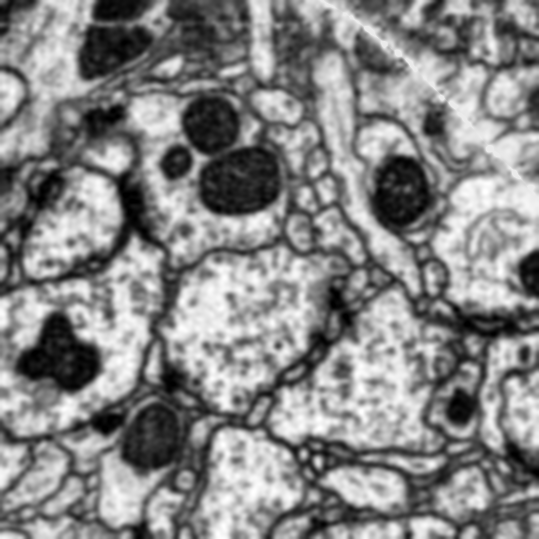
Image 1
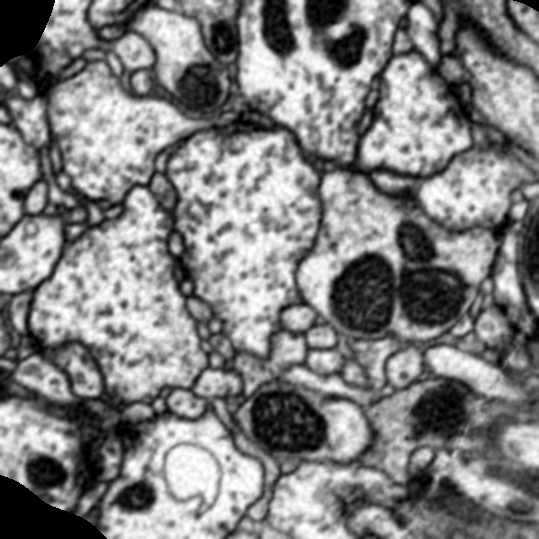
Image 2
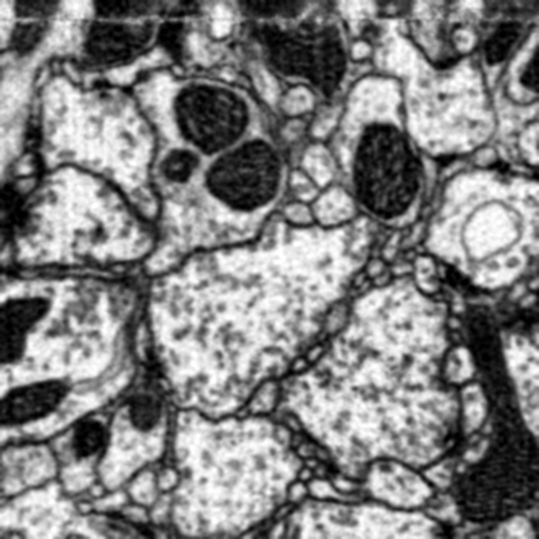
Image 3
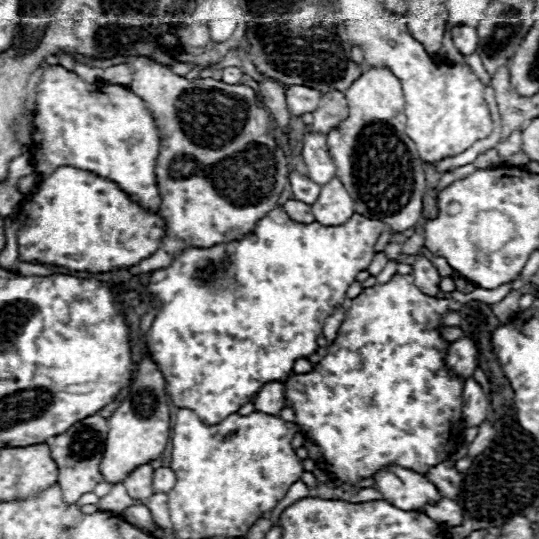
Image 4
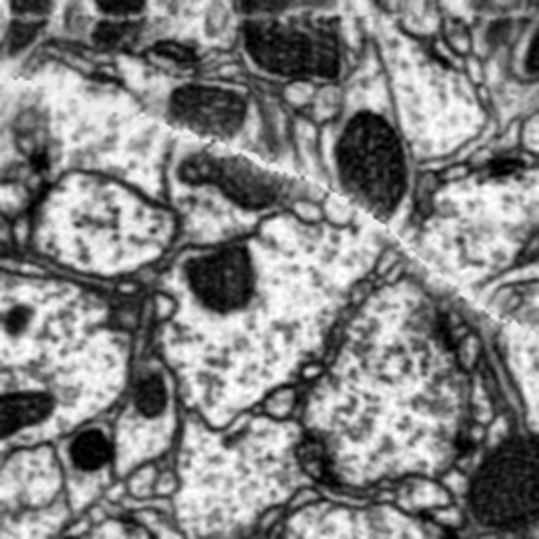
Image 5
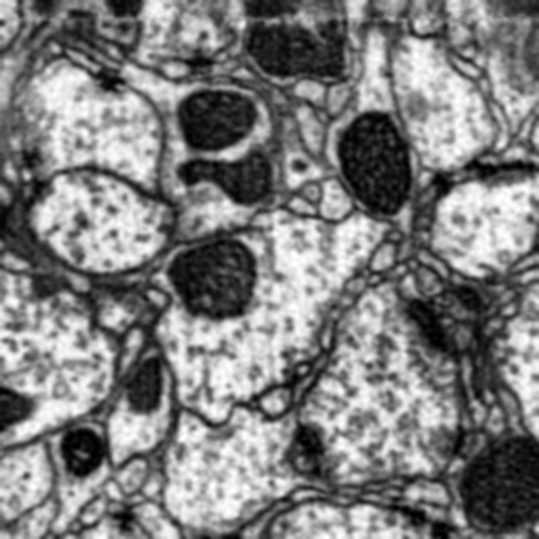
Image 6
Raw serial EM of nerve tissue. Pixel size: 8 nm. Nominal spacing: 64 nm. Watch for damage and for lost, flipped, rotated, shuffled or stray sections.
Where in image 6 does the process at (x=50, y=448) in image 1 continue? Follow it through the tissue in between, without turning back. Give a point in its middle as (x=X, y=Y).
(x=23, y=478)

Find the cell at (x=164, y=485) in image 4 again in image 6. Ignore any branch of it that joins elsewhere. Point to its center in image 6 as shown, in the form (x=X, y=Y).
(x=156, y=482)

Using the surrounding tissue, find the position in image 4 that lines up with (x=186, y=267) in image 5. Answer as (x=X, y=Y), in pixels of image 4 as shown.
(x=179, y=264)

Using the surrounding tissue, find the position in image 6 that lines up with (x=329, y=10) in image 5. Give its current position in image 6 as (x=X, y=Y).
(x=336, y=13)

